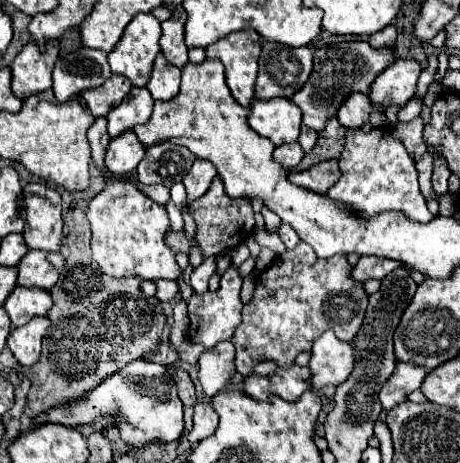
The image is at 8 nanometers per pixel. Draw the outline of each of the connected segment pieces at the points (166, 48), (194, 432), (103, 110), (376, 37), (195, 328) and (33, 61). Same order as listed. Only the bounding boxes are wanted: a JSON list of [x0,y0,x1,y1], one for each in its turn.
[[160,5,188,67],[186,401,218,445],[82,75,132,117],[370,25,396,47],[188,265,242,349],[12,41,58,99]]

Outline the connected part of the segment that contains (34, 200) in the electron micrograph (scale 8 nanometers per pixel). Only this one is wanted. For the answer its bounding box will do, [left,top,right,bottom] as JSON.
[24,183,62,253]

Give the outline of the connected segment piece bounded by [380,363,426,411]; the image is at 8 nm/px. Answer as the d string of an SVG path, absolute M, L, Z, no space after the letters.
M396 363L394 375L386 381L386 387L380 391L380 403L384 411L390 411L398 403L404 403L408 395L420 389L426 371L422 367L410 367L410 363Z

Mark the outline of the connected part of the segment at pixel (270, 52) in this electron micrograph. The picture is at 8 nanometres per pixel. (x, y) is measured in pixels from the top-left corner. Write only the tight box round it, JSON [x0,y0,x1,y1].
[256,41,312,97]

